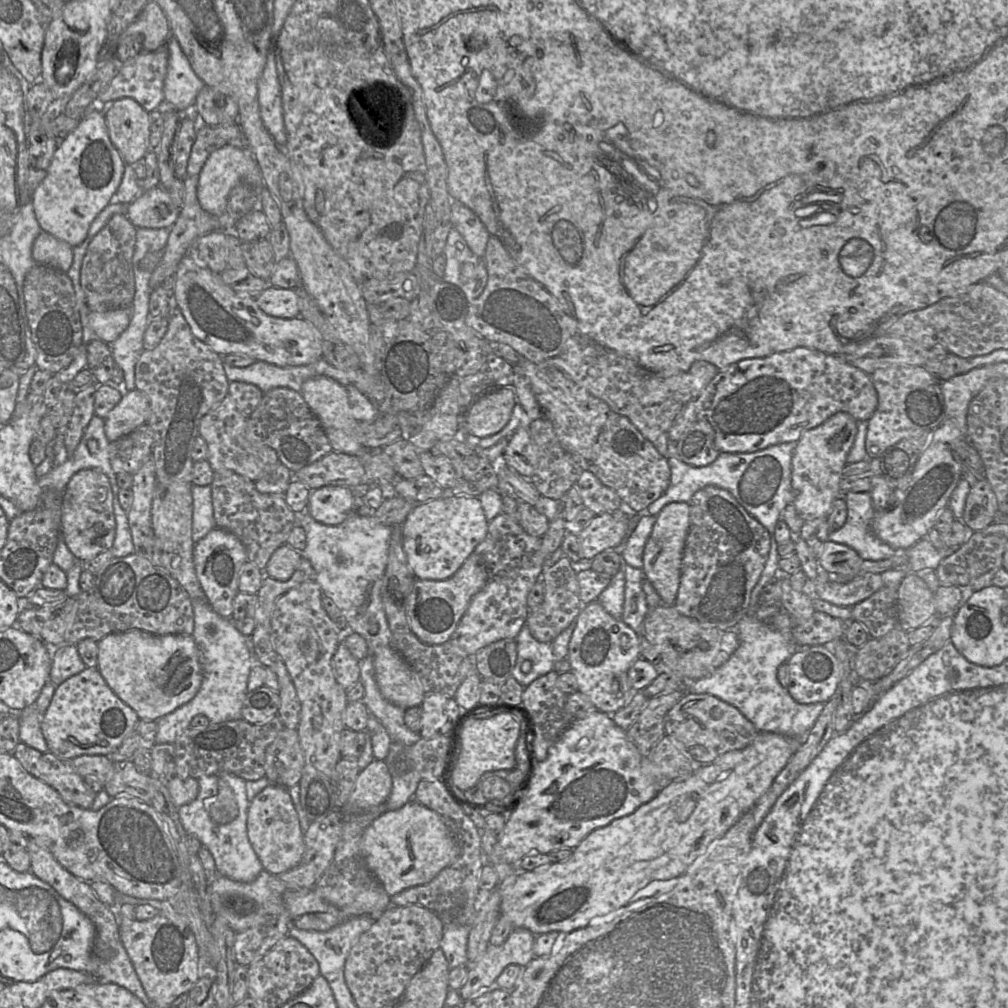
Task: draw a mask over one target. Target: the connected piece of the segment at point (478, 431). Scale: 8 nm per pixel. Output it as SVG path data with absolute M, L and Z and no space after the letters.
M500 387L479 396L463 416L463 432L474 437L498 433L509 422L516 403L511 387Z

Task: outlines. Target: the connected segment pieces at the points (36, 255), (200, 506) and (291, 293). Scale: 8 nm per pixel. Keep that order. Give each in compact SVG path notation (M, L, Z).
M42 231L33 243L32 257L37 264L67 272L73 264L74 254L69 244Z
M209 485L192 486L193 516L192 516L192 539L196 544L211 530L217 527L213 503L212 490Z
M269 286L259 293L255 299L258 306L267 315L285 319L300 316L295 289Z

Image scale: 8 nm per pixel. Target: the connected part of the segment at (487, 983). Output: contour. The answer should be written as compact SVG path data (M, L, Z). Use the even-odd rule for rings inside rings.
M515 928L505 942L499 946L489 945L486 952L474 964L469 965L468 976L458 990L467 1000L480 991L487 991L495 986L496 979L510 964L527 965L534 957L535 935L526 928Z

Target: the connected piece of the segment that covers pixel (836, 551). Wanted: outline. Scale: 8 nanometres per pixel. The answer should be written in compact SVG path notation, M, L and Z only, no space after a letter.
M826 541L819 558L820 565L830 574L851 575L861 565L863 559L847 545Z

